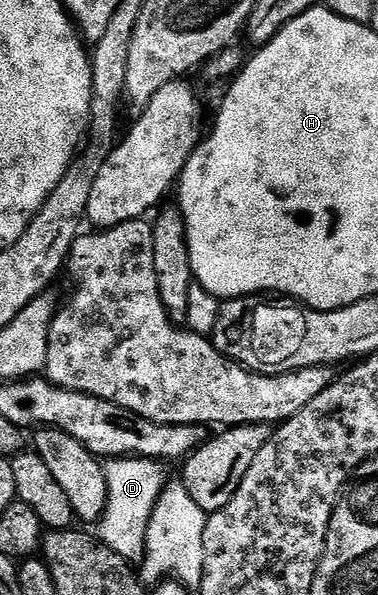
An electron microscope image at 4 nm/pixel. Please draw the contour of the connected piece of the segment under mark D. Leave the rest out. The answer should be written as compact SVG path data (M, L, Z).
M115 457L105 462L108 479L108 507L104 515L96 522L96 536L116 555L125 557L134 563L146 552L146 532L152 519L152 511L166 490L168 476L167 466L161 461L147 457Z

